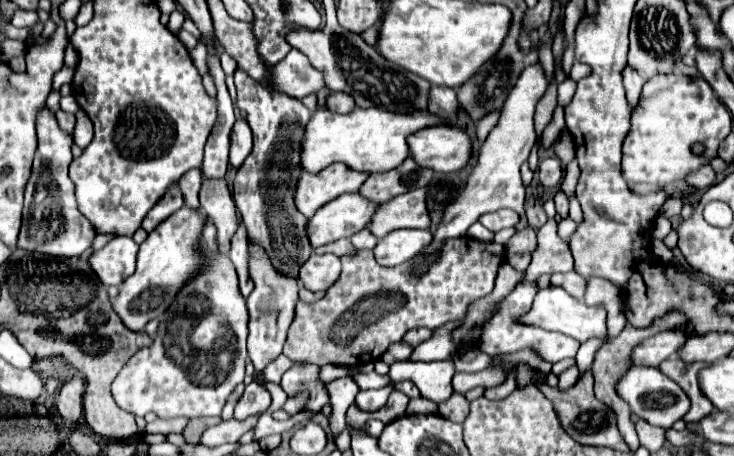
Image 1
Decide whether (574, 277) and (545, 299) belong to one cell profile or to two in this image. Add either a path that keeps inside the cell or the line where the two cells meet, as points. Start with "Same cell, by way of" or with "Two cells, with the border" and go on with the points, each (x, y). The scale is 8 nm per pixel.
Two cells, with the border (551, 285), (561, 286), (562, 288), (564, 288), (564, 290), (568, 291), (568, 294), (574, 296), (574, 298), (584, 301)

